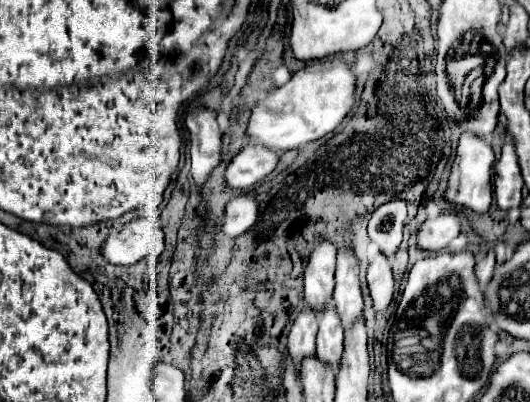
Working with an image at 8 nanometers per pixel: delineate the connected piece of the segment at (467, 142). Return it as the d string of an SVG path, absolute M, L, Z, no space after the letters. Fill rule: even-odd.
M471 131L463 133L461 139L459 139L453 169L451 169L451 175L449 175L449 189L445 193L447 201L455 203L455 205L469 207L477 213L485 213L491 205L491 199L493 199L493 187L491 187L491 167L493 167L493 163L495 163L495 155L493 155L493 149L489 147L489 143L481 135L475 135Z

